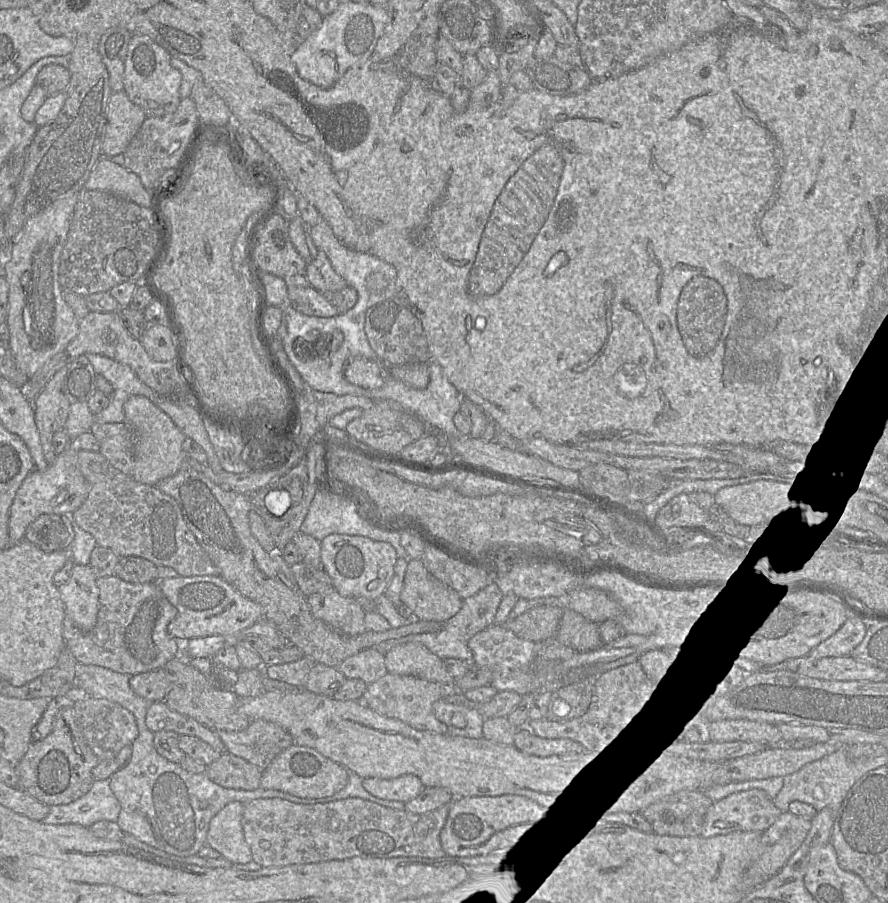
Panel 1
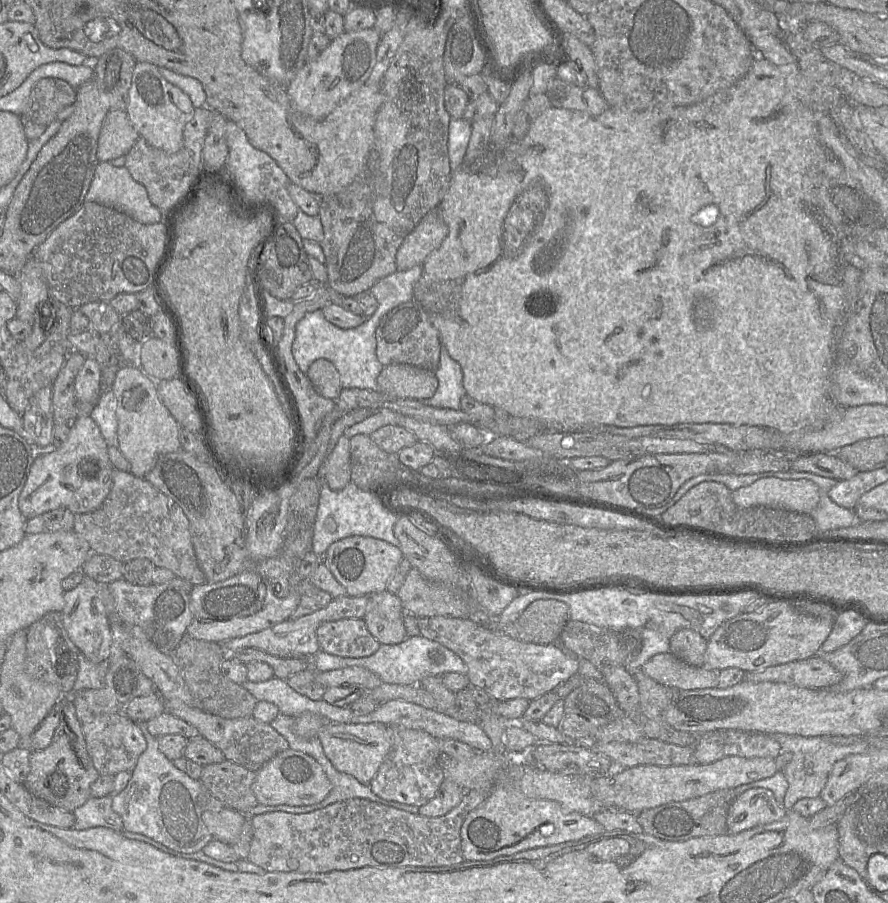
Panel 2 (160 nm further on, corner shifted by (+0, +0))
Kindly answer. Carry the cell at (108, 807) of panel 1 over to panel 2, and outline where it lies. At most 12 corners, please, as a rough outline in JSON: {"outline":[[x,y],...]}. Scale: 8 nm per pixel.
{"outline":[[112,796],[90,797],[74,810],[74,830],[122,832]]}

